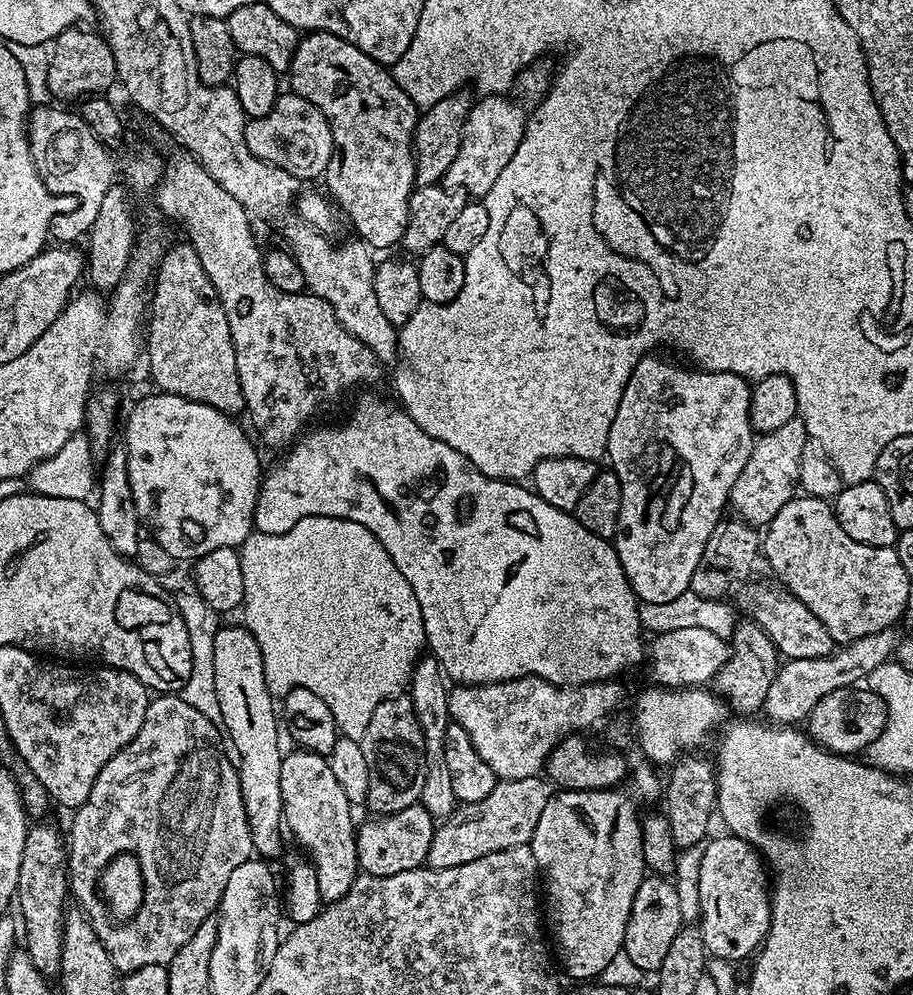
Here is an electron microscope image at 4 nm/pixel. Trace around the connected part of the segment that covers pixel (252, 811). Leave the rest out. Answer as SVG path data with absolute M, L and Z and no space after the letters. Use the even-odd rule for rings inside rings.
M221 626L218 630L214 641L214 684L218 690L218 706L222 710L219 723L230 741L230 747L238 750L242 758L238 771L246 822L250 826L252 851L257 857L273 858L272 856L278 855L283 850L285 836L282 831L284 824L282 802L284 756L282 751L280 752L282 728L278 723L277 705L276 708L272 705L273 694L266 686L262 650L258 650L258 642L247 628Z

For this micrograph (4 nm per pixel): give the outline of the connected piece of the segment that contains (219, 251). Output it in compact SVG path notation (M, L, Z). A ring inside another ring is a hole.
M176 150L176 153L169 160L166 160L162 168L160 184L156 187L154 193L154 199L156 199L156 204L160 207L162 215L169 216L172 220L177 220L184 227L184 232L188 235L185 236L187 243L194 246L198 258L202 261L202 270L206 270L206 278L210 278L210 282L222 302L222 310L226 310L226 322L230 322L230 338L234 342L234 350L236 351L238 382L242 386L246 416L252 419L252 424L256 427L257 434L264 439L266 447L280 448L279 450L287 449L289 446L295 444L301 433L313 423L311 420L315 416L320 416L323 412L330 411L347 392L352 392L355 388L362 387L363 384L372 384L379 378L382 362L373 354L370 346L358 342L358 338L354 338L354 334L350 334L350 330L346 330L346 326L342 326L342 322L338 322L338 318L334 314L330 302L326 302L322 298L312 295L307 290L303 292L283 292L282 290L278 290L278 286L272 284L271 278L268 277L264 269L264 256L262 255L262 251L260 252L255 238L252 237L253 221L250 219L247 210L240 205L238 198L233 198L231 194L226 194L226 190L222 190L222 186L218 186L218 182L214 182L214 178L210 178L208 171L196 161L195 156L183 150Z

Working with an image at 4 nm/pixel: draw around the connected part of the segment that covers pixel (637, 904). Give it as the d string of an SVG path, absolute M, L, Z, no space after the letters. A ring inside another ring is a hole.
M660 874L645 875L638 886L638 894L634 894L634 902L630 906L630 918L626 922L622 951L641 973L659 973L662 961L670 951L670 942L674 942L684 923L682 906L678 906L678 890L675 883Z

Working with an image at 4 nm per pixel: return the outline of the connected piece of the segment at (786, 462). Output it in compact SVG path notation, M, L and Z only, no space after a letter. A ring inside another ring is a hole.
M799 418L786 422L779 430L763 433L753 443L750 458L738 474L730 497L730 508L739 519L753 526L766 526L797 495L804 448L810 444L806 426Z

